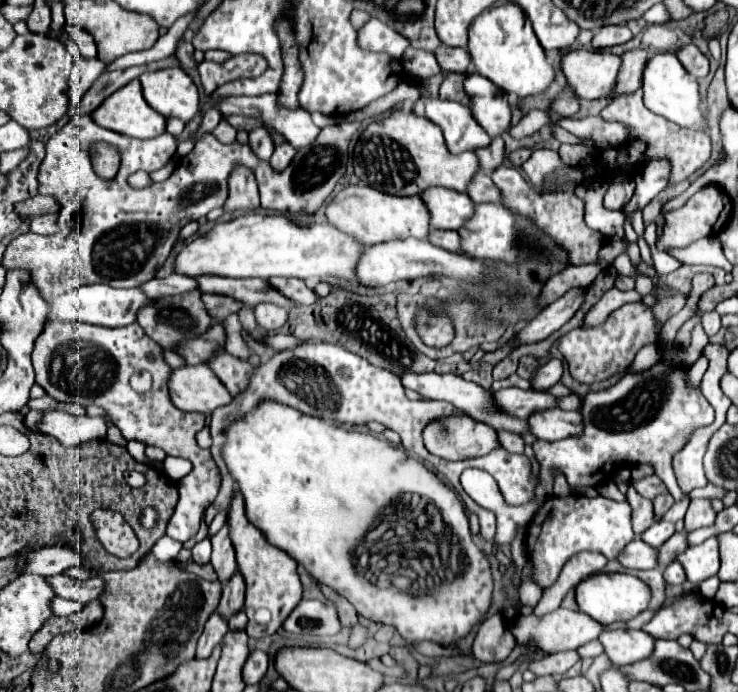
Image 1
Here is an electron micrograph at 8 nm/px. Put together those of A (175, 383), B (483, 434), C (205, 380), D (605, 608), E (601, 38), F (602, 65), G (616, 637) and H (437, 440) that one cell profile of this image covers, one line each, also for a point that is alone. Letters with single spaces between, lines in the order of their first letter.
A C
B H
D
E
F
G

